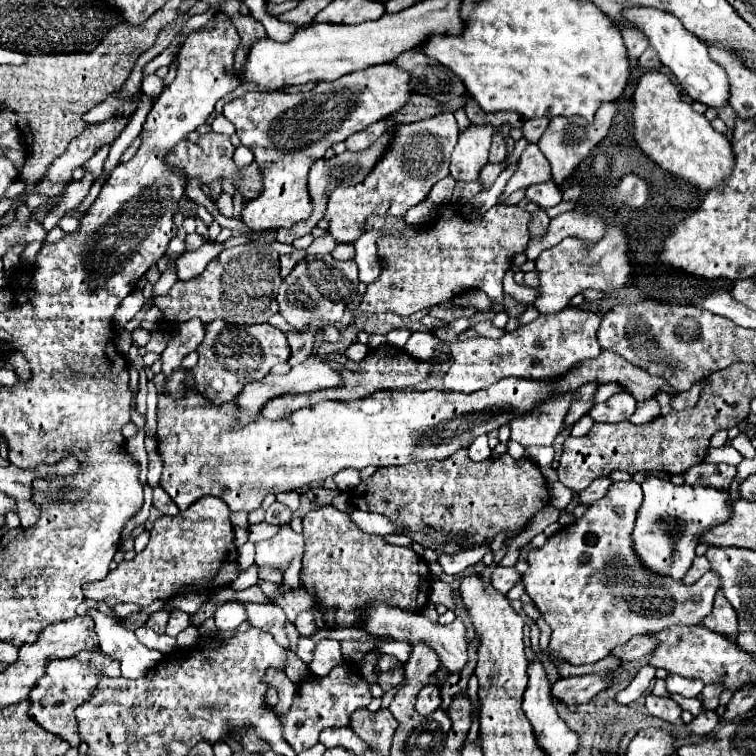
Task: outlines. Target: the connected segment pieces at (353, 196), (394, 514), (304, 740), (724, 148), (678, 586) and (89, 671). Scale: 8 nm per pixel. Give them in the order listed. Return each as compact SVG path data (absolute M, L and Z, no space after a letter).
M451 111L417 123L395 125L387 151L373 165L369 175L355 187L337 187L331 193L325 211L331 235L339 243L353 243L363 233L363 223L371 213L403 217L409 207L421 203L431 187L449 175L449 163L457 135L459 127Z
M459 449L455 455L443 461L411 463L405 467L381 467L375 471L373 477L355 487L349 493L349 499L361 511L373 511L391 517L391 521L403 525L403 529L409 529L407 535L425 549L441 553L459 553L469 547L491 543L501 531L521 533L533 519L533 515L541 511L549 501L549 491L545 483L547 481L539 473L539 467L525 457L513 459L505 453L477 463L469 459L467 449Z
M337 665L335 669L331 669L331 673L327 677L313 677L303 681L297 687L293 705L289 709L289 713L281 719L283 723L283 737L285 741L295 749L295 753L301 753L309 747L313 747L319 739L321 729L325 727L347 727L349 725L349 715L355 709L367 707L371 701L371 693L367 683L361 679L359 671L355 665Z
M647 71L639 77L633 93L633 123L633 137L645 155L663 171L689 181L703 193L717 189L735 167L735 155L727 137L717 133L703 115L695 113L681 99L679 89L665 73Z
M637 481L613 483L607 495L591 505L581 519L549 537L543 547L531 551L527 557L529 569L523 575L525 591L553 631L549 647L571 665L595 663L635 635L663 631L663 625L697 625L713 609L713 599L719 591L719 573L707 571L697 583L685 585L669 577L653 575L641 567L631 549L631 531L641 499L643 493Z
M101 651L93 653L79 653L69 659L55 659L47 665L47 675L33 687L31 691L31 717L49 733L65 739L71 747L79 747L81 739L77 733L77 723L73 711L85 703L97 687L99 675L119 677L119 661L103 655Z

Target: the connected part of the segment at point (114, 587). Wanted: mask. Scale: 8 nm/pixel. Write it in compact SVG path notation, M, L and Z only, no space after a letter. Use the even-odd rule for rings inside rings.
M211 495L195 501L193 505L189 505L185 511L179 511L179 515L175 517L161 517L153 523L151 527L151 537L147 547L135 555L133 561L123 561L119 563L119 567L115 571L109 571L109 575L101 581L93 581L83 585L83 593L87 599L93 601L105 601L109 607L121 601L127 603L137 603L141 607L151 605L153 601L161 599L171 599L177 595L189 595L189 593L209 593L211 589L221 589L231 585L239 573L239 553L237 553L237 545L235 545L235 535L233 535L233 525L229 521L231 511L227 509L227 505Z

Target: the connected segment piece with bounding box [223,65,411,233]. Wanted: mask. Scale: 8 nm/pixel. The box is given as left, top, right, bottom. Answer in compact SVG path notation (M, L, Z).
M373 65L371 69L361 69L359 73L347 73L347 77L339 77L339 81L321 81L309 93L285 93L285 91L251 91L243 97L225 105L223 115L235 125L241 145L249 147L255 155L255 163L263 175L263 189L259 197L245 199L241 209L241 223L251 231L267 231L267 229L289 229L297 221L303 221L311 215L311 199L307 193L307 171L313 161L321 159L325 151L337 143L351 137L355 131L363 131L367 125L387 119L391 113L399 111L411 95L409 73L401 69L393 69L391 65Z

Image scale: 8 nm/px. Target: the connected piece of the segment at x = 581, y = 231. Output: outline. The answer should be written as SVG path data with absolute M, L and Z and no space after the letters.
M561 213L555 219L551 219L551 225L547 233L541 239L531 239L525 255L527 259L537 259L541 251L561 243L565 237L579 237L587 243L595 243L603 237L605 225L597 215L581 215L581 213Z

